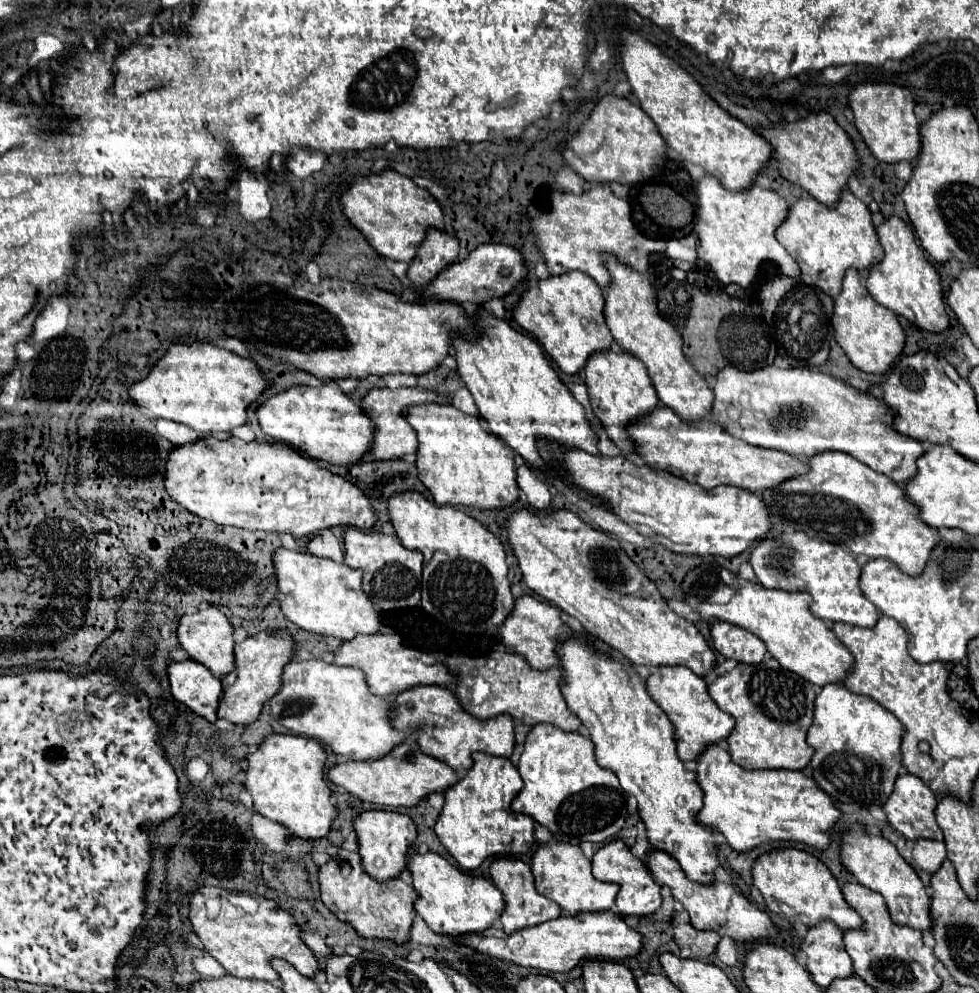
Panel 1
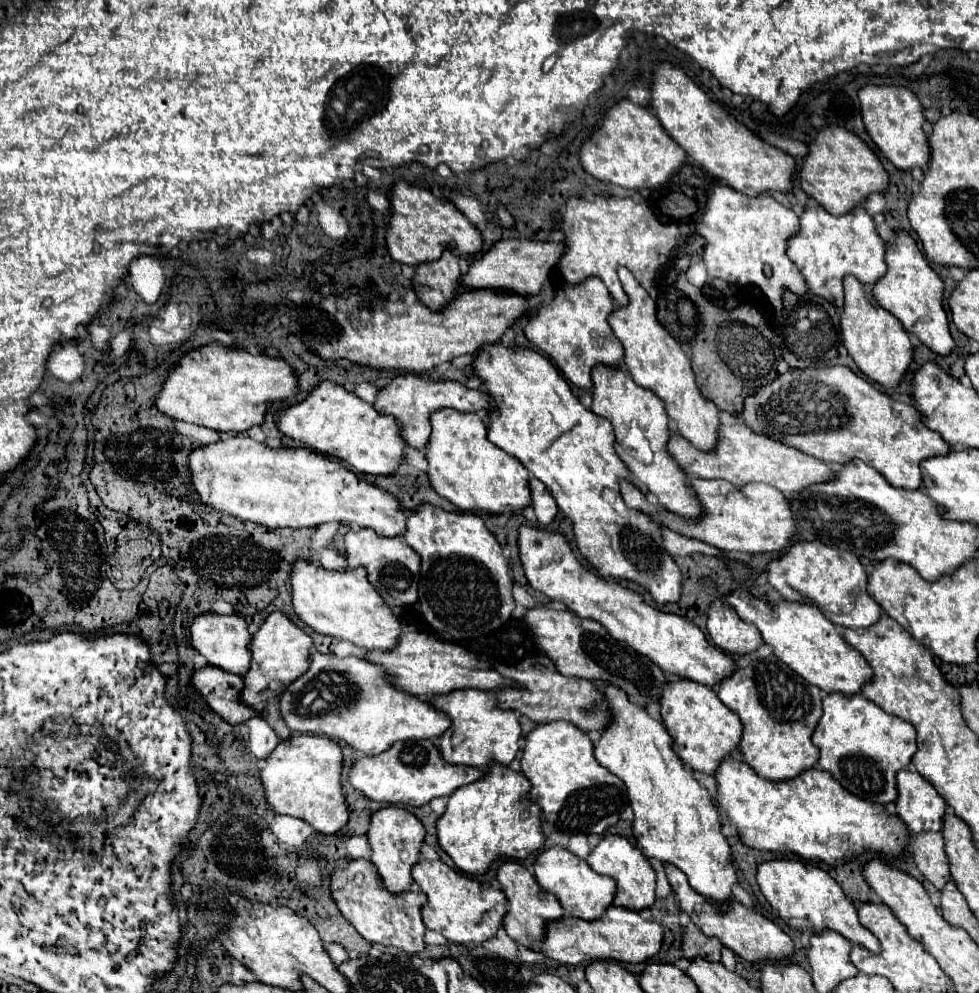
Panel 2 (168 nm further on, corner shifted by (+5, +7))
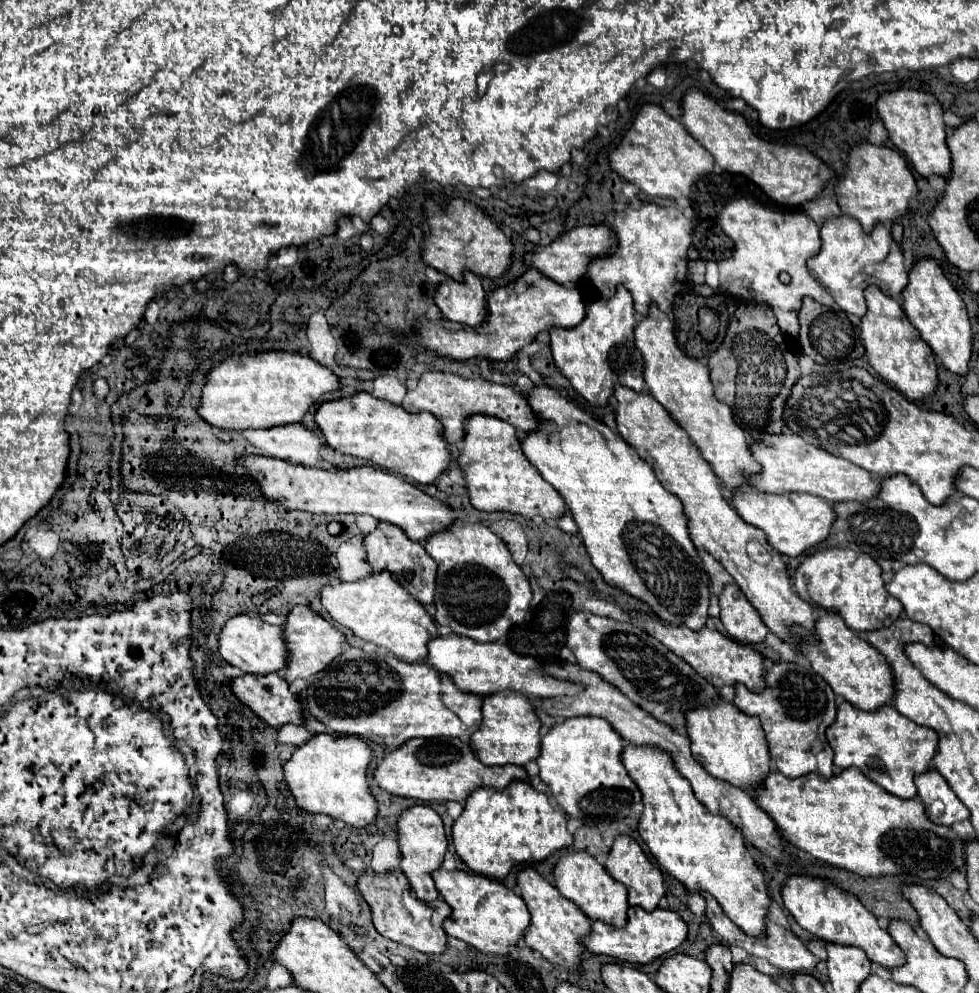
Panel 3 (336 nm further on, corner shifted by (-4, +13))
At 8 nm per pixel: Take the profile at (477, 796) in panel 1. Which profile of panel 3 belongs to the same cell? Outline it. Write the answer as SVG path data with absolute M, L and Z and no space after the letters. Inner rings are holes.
M512 782L504 792L494 788L476 788L464 806L464 812L452 828L456 854L466 866L490 878L504 880L516 864L544 862L556 850L574 844L566 828L566 814L548 802L548 796L538 792L528 782Z

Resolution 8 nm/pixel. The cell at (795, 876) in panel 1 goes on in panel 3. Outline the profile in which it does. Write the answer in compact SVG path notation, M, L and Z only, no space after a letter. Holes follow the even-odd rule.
M790 876L784 890L782 890L784 906L794 916L794 920L808 930L812 936L822 938L830 944L842 944L842 946L858 946L866 952L866 956L880 964L882 968L898 968L906 962L904 952L894 944L894 940L888 936L886 930L878 926L876 916L866 910L852 894L846 894L844 890L818 880L810 876Z

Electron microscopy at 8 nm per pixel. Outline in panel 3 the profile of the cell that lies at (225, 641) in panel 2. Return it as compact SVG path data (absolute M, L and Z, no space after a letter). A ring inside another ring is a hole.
M240 614L230 618L220 632L220 656L246 674L272 674L286 668L290 650L286 648L284 628L266 624L258 616Z

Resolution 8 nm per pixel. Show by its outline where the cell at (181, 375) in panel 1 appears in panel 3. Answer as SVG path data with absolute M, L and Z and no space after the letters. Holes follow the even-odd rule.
M264 352L258 356L226 358L210 374L202 388L198 414L222 430L274 428L302 422L304 414L326 392L340 390L340 378L314 358L300 352Z

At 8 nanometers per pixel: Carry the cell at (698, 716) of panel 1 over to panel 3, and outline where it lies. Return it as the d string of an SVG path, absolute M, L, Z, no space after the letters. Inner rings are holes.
M722 700L718 706L698 708L686 714L686 730L692 742L694 758L706 768L706 772L718 780L724 780L736 788L752 790L764 786L770 772L770 752L760 722L754 716L746 716L734 704Z

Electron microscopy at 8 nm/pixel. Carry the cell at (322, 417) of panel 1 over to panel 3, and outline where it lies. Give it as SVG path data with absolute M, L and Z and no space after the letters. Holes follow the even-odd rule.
M366 392L322 404L316 412L316 424L328 446L336 452L370 460L376 466L402 474L418 484L434 484L454 464L454 454L440 436L442 424L438 424L430 412L406 412L402 406L374 398Z

